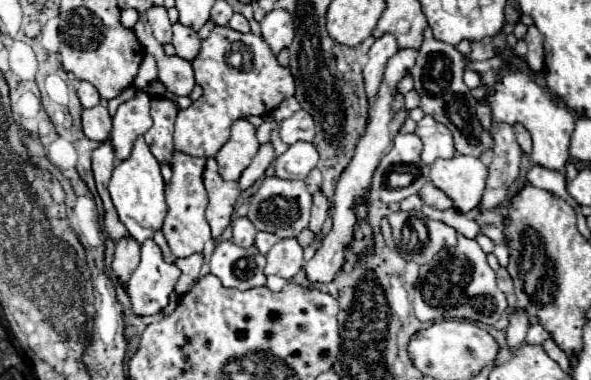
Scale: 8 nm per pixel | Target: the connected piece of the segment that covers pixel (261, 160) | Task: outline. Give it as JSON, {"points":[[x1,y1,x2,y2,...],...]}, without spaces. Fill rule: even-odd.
{"points":[[266,142,266,144,262,144,260,146,260,150,258,150,258,154,254,156,254,160,252,160,252,164,244,170,244,174,240,176,240,188,242,190,246,190,246,188,250,188,258,178,262,178,264,176,264,172,266,172,266,168,270,166,270,162,274,160,274,148,272,148,272,142]]}

